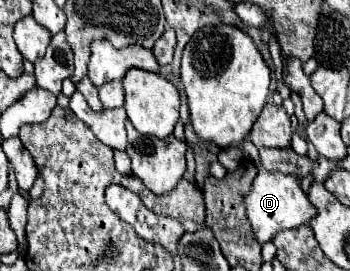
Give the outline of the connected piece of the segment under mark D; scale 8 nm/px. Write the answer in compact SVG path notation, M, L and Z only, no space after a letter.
M245 139L245 143L243 143L243 153L255 165L259 165L259 175L255 177L253 187L251 187L249 195L245 197L247 217L249 217L249 223L251 223L253 233L255 233L259 243L267 243L267 241L271 241L275 237L275 233L285 231L285 229L301 227L303 223L309 223L311 217L315 217L317 209L311 205L307 193L301 189L301 179L299 177L291 177L291 175L285 175L285 173L265 171L261 167L261 163L259 163L257 147L249 139Z

